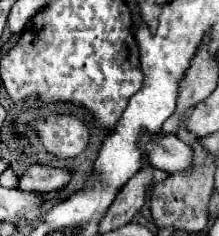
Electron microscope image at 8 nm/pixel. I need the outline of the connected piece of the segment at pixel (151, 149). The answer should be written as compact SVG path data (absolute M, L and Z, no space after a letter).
M144 136L142 148L146 150L146 158L150 164L158 170L164 170L168 174L178 172L190 172L194 166L194 150L192 146L184 144L176 136Z

